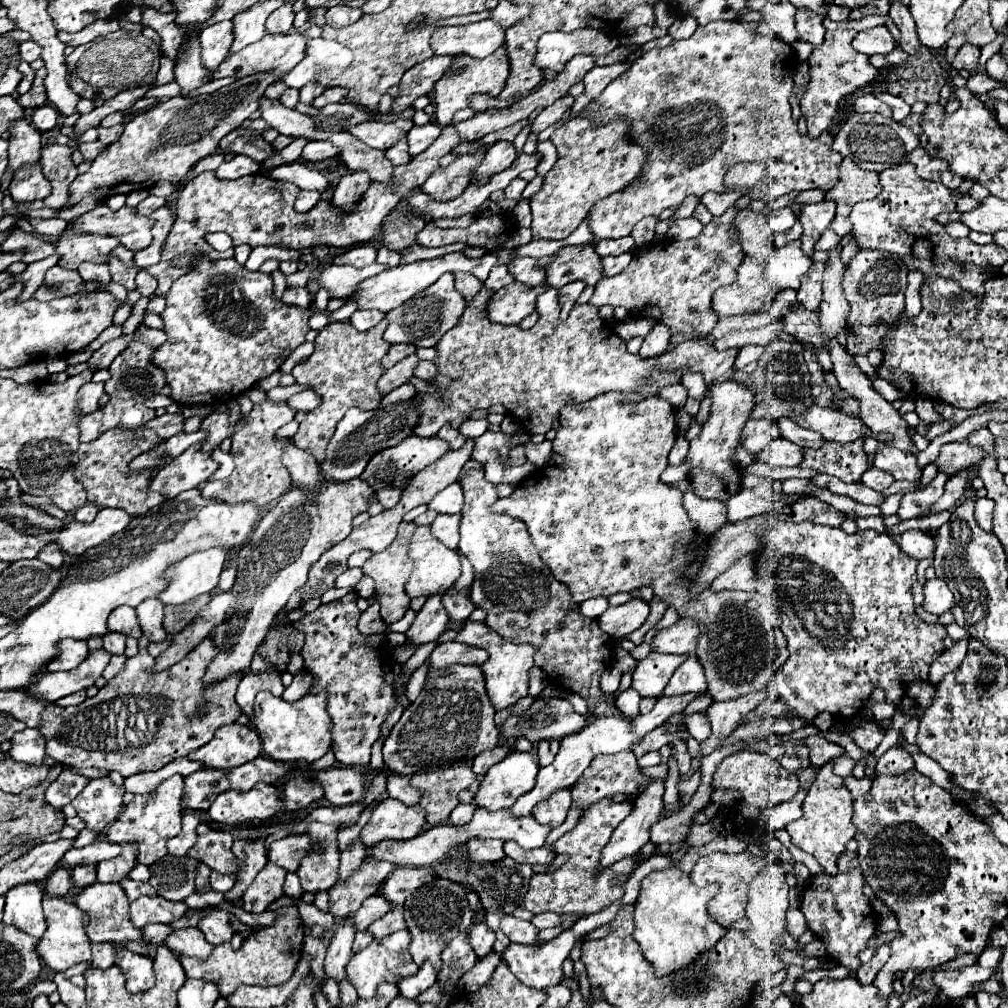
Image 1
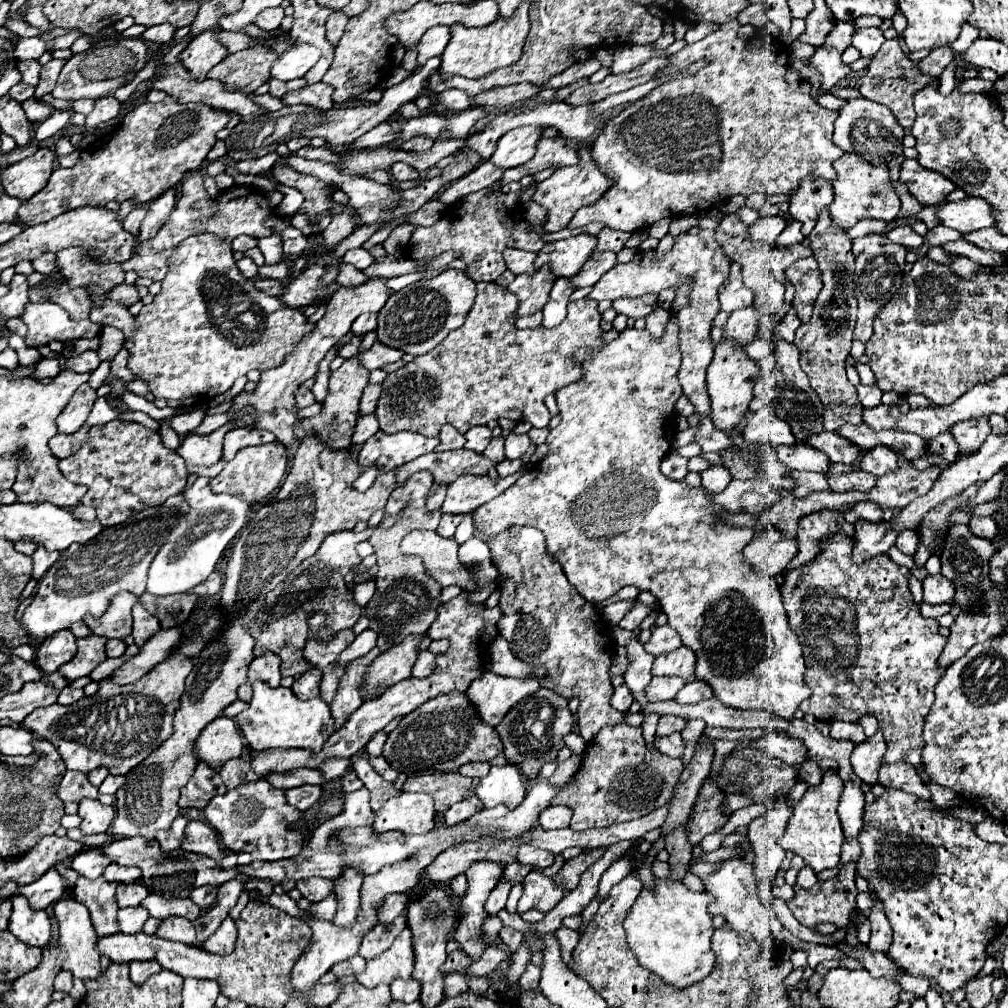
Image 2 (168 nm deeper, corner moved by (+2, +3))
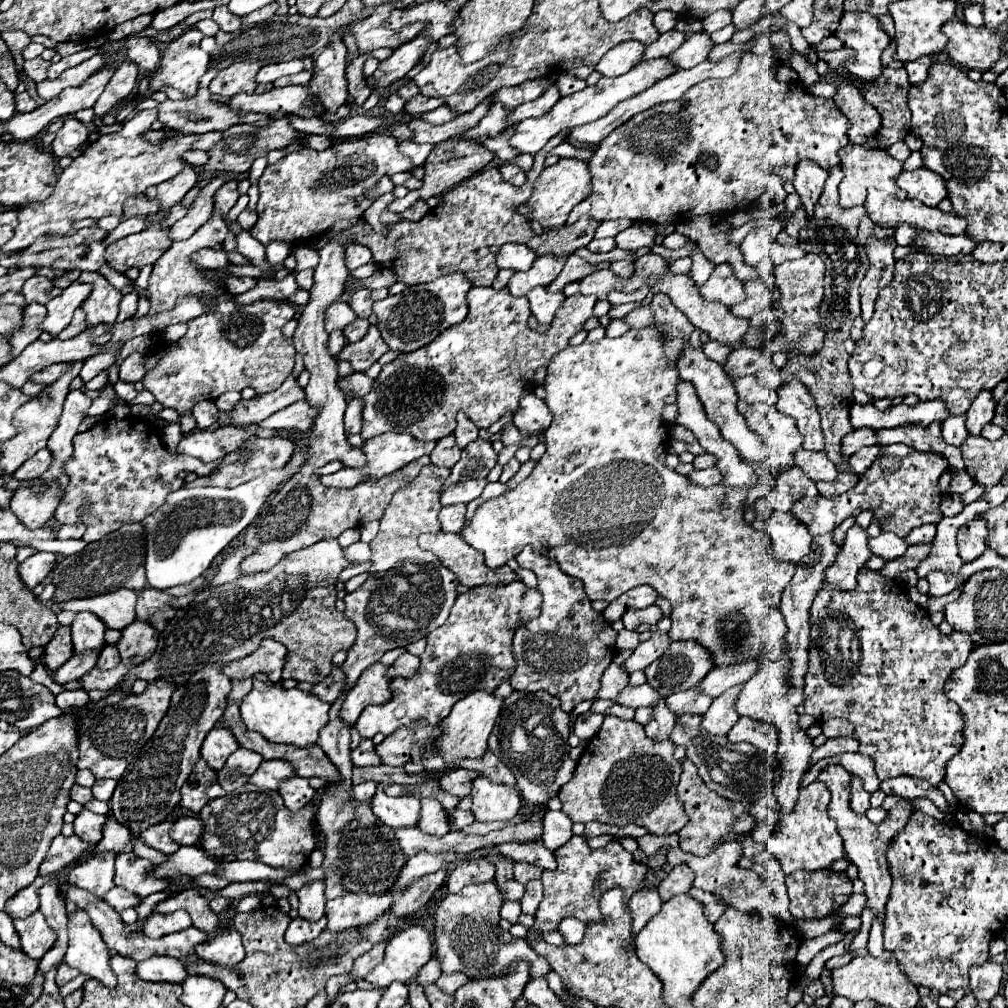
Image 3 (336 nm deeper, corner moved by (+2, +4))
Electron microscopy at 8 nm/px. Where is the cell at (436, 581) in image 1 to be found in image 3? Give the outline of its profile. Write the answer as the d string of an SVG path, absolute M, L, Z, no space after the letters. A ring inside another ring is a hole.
M425 533L419 537L419 547L433 551L441 563L457 575L459 583L467 585L469 589L491 583L507 585L511 581L519 581L519 577L507 565L499 569L485 567L485 557L481 551L467 545L457 533Z

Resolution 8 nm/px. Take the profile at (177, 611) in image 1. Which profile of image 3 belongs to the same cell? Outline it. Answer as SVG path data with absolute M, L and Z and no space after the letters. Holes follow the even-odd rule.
M143 589L137 599L135 607L135 619L141 619L155 627L159 633L165 629L165 625L175 617L175 609L169 605L171 595L157 589Z

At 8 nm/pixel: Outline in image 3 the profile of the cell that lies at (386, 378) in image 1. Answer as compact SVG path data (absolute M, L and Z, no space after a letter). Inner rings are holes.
M351 399L345 411L345 433L359 433L361 431L361 405L363 399Z

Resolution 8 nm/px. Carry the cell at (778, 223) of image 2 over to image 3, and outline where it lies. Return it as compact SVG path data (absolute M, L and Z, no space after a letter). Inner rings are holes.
M757 227L749 231L749 235L741 243L741 253L745 259L745 265L757 265L763 257L769 255L773 247L773 237L767 227Z

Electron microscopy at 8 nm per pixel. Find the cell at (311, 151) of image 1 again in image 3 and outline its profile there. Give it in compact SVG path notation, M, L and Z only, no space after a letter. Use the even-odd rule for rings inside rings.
M489 97L477 109L473 109L471 113L459 115L457 119L453 119L449 123L443 123L443 125L431 125L427 121L413 119L413 121L409 121L409 127L413 127L413 133L415 133L413 135L413 141L423 141L423 143L437 145L437 143L447 141L447 139L451 139L455 135L461 135L465 129L475 127L485 117L485 113L489 111L491 103L493 103L493 99Z

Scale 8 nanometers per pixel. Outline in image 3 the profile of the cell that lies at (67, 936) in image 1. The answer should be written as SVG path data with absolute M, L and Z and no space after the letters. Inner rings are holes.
M85 911L69 915L69 949L65 953L65 963L113 989L117 985L117 975L111 971L109 959L109 949L101 933L89 923L89 915L85 915Z

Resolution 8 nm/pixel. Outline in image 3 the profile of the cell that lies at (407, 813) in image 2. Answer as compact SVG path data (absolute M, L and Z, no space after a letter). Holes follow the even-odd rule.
M421 799L421 821L419 829L423 833L443 837L451 831L449 827L449 813L441 807L437 799Z

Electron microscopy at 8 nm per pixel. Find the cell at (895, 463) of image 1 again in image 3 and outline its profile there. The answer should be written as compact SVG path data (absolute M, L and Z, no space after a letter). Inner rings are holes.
M873 445L873 447L863 447L861 451L857 451L857 455L851 455L849 457L849 467L853 469L853 473L857 475L863 475L871 463L875 461L875 457L879 455L879 447Z

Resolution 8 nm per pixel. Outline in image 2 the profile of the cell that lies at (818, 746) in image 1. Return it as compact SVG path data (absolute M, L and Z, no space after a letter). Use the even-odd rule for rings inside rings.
M769 732L761 738L757 738L753 744L753 748L761 748L765 750L769 756L775 756L779 760L783 760L785 764L797 764L805 760L805 744L801 740L797 740L795 736L789 736L787 732Z

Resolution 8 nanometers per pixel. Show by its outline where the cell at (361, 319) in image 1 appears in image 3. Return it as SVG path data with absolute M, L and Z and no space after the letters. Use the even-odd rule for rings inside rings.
M355 319L349 327L345 327L345 331L343 331L343 335L345 335L345 339L347 341L359 341L359 339L363 339L365 337L365 333L367 333L367 327L369 327L369 321L365 321L365 319Z

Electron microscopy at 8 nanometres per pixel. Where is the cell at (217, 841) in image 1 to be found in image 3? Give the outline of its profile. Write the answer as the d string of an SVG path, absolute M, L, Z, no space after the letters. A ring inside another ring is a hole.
M189 815L179 817L179 819L173 823L171 831L169 831L171 839L173 839L175 843L179 843L179 845L199 845L201 833L203 833L203 823L201 823L201 819L189 817Z

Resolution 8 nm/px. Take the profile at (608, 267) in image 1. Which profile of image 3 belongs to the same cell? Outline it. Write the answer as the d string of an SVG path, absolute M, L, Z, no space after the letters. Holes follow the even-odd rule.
M571 255L563 267L563 271L557 275L557 279L553 279L553 283L549 283L545 289L547 291L561 291L567 283L573 283L573 281L581 281L583 277L587 277L589 273L593 273L597 269L597 265L591 265L587 263L585 259L581 259L579 255Z

